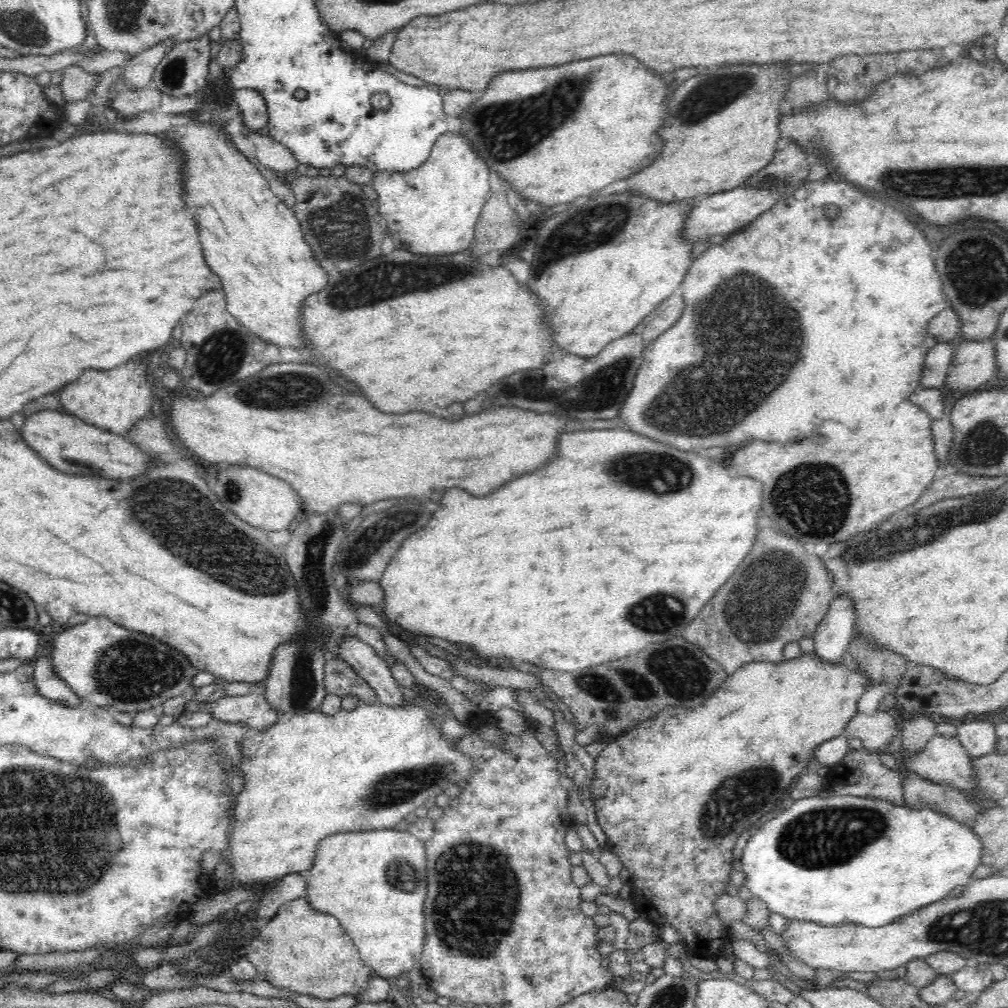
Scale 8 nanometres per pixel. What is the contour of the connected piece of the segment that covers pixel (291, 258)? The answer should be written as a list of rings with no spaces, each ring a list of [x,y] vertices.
[[[190,122],[188,126],[178,126],[176,130],[170,130],[168,136],[172,138],[172,142],[176,142],[184,156],[186,156],[186,176],[188,176],[188,182],[186,182],[186,200],[196,216],[196,222],[198,222],[198,228],[200,228],[200,242],[202,242],[202,248],[204,248],[204,254],[206,254],[206,260],[208,260],[208,266],[220,276],[222,284],[224,284],[224,292],[226,292],[227,310],[230,315],[236,319],[244,328],[254,335],[258,335],[262,340],[268,343],[277,344],[280,347],[291,347],[296,349],[304,349],[306,344],[306,337],[302,333],[302,304],[309,296],[318,294],[321,290],[326,288],[328,284],[328,274],[324,272],[324,268],[314,260],[314,254],[310,250],[310,246],[306,244],[304,240],[304,234],[300,230],[300,221],[295,216],[295,212],[292,212],[290,202],[284,201],[278,198],[270,186],[266,184],[264,176],[246,160],[242,158],[242,154],[236,150],[234,143],[230,140],[230,137],[223,131],[217,122],[208,122],[208,124],[201,124],[201,122]]]

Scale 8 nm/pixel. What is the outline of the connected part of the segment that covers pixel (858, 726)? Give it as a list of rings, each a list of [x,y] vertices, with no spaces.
[[[878,711],[875,716],[856,713],[846,724],[843,737],[858,738],[863,748],[870,752],[881,752],[894,737],[901,735],[901,727],[895,712]]]

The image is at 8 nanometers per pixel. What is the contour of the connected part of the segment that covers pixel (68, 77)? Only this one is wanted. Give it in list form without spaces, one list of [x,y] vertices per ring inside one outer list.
[[[76,64],[68,66],[64,70],[61,81],[61,91],[64,95],[61,110],[65,110],[64,104],[84,100],[92,89],[98,84],[98,73],[90,74]]]

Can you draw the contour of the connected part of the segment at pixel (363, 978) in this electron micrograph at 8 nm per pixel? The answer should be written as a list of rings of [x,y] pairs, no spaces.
[[[306,895],[282,905],[259,931],[258,938],[253,939],[247,947],[247,959],[254,964],[258,975],[262,975],[270,984],[282,990],[290,990],[322,1000],[335,999],[340,995],[356,996],[365,991],[369,978],[374,974],[372,968],[360,960],[358,950],[350,942],[346,930],[342,930],[340,922],[330,914],[316,912]]]

